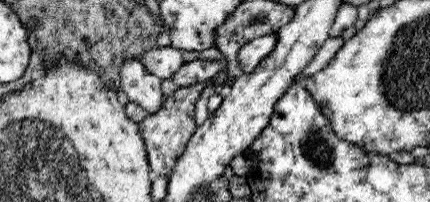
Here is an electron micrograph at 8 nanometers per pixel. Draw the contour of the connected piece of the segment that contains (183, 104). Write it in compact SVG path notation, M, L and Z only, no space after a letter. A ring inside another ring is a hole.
M224 69L218 72L210 81L195 83L188 87L179 87L166 98L164 105L156 113L148 114L139 123L140 133L144 138L144 145L148 154L148 164L150 164L151 171L156 175L168 176L172 173L178 158L184 153L188 141L196 131L194 109L196 109L196 101L200 99L200 93L205 90L208 82L214 83L217 87L217 92L219 92L222 83L228 79L228 74L226 73L228 73L228 70Z

